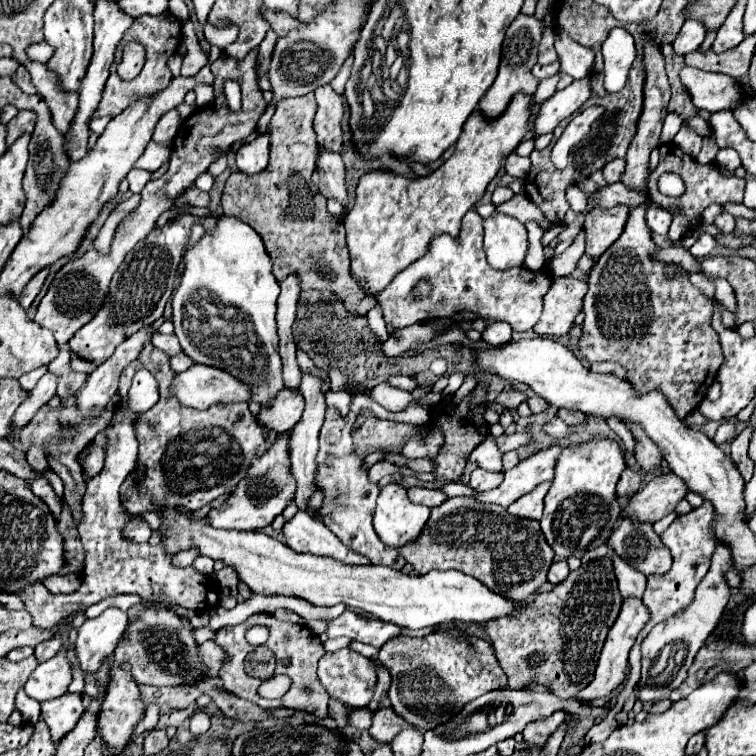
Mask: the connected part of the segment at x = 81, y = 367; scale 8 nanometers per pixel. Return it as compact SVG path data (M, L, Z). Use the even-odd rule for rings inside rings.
M71 353L70 366L71 368L74 368L76 372L82 372L86 375L90 375L97 367L92 362L80 360L80 358L78 358L74 353Z

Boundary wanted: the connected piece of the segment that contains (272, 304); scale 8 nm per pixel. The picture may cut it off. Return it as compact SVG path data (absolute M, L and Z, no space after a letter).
M220 216L216 228L204 232L204 236L184 252L184 272L172 298L174 334L178 336L182 350L196 364L226 370L238 380L252 384L252 402L258 404L268 404L268 400L272 400L272 396L276 396L276 392L284 388L276 336L278 294L280 286L272 274L272 262L260 236L242 220L232 216Z

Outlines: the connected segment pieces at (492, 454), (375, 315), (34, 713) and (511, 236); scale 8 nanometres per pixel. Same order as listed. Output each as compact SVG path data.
M490 434L484 438L482 444L472 450L468 460L488 472L502 472L502 452L498 450L494 436Z
M380 306L372 308L366 318L368 318L368 328L378 338L378 342L386 342L390 338L390 334L388 334L388 328L384 324L384 318L380 318Z
M18 690L16 694L16 710L22 714L22 720L30 726L34 726L40 718L40 702L28 698L24 690Z
M498 210L484 220L484 250L492 268L508 270L522 266L526 248L526 226L522 222Z

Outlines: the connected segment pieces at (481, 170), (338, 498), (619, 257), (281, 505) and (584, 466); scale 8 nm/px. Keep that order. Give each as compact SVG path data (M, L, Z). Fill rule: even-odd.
M516 94L512 102L508 104L506 112L496 120L486 120L480 112L472 112L472 116L466 120L464 130L456 142L454 154L428 178L408 180L388 170L372 170L360 178L360 184L356 188L356 202L352 210L344 216L344 226L346 226L346 244L348 244L350 260L352 260L350 270L366 296L380 294L394 280L398 272L402 272L404 268L408 268L412 262L416 262L428 252L430 242L436 236L450 234L452 238L458 238L462 216L468 210L472 210L472 206L482 198L488 182L500 170L502 158L512 154L516 146L522 142L522 138L528 134L530 120L532 120L530 96Z
M354 394L352 402L350 402L350 412L346 416L340 416L340 412L334 406L328 406L326 418L324 418L324 424L320 430L320 450L316 454L316 466L318 466L316 488L324 492L324 502L316 510L316 514L322 518L324 526L330 528L346 546L368 556L372 560L372 564L384 564L388 568L402 570L406 564L404 556L400 556L400 552L396 548L388 548L386 544L382 544L382 540L376 536L376 532L372 528L372 514L374 514L376 498L380 494L380 486L370 482L368 470L364 468L364 458L354 452L352 438L348 438L348 434L352 432L352 424L358 416L358 410L362 410L362 408L372 410L380 418L394 420L394 422L406 422L406 424L414 424L414 426L426 424L431 417L429 410L420 408L420 405L416 403L408 406L408 410L404 410L404 412L392 414L384 406L376 404L374 400L370 400L364 394Z
M632 208L630 210L630 218L628 218L628 224L624 228L624 234L598 258L598 262L594 264L594 268L590 270L590 278L588 278L588 292L584 296L584 334L580 338L580 352L584 358L588 358L590 364L594 362L604 362L604 360L612 360L612 362L618 362L626 368L626 380L640 392L640 394L648 394L650 390L660 390L668 404L674 408L676 416L680 420L684 420L692 410L698 408L698 404L706 398L706 390L708 386L716 380L716 372L722 364L722 352L720 352L720 340L718 340L718 334L714 332L714 328L710 326L710 318L712 318L712 312L714 312L714 306L712 306L712 300L708 300L696 286L690 284L688 280L688 274L684 270L680 270L680 274L676 278L666 278L664 276L664 268L666 264L664 262L658 262L652 258L652 252L656 250L656 244L652 242L650 238L650 228L646 226L646 208Z
M290 432L280 434L278 440L260 456L254 456L248 466L246 478L238 482L228 500L218 508L208 512L208 520L214 528L230 530L260 530L272 524L272 520L282 514L282 510L294 500L296 480L290 472Z
M596 436L586 444L564 448L554 466L554 480L544 498L544 512L540 528L556 558L582 558L586 550L606 544L620 518L620 504L616 502L616 482L626 468L624 454L612 438Z

